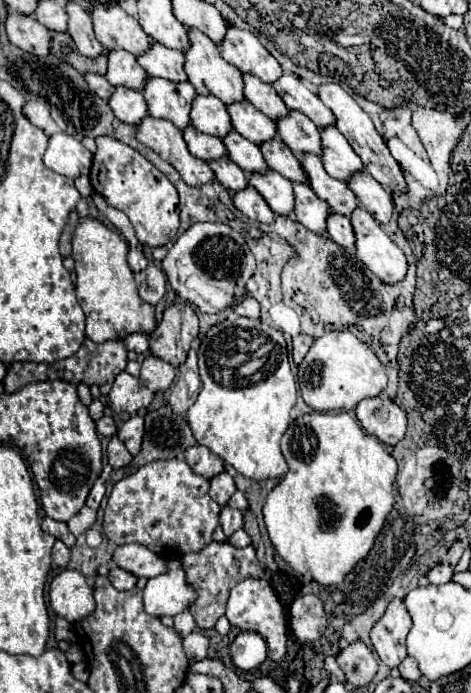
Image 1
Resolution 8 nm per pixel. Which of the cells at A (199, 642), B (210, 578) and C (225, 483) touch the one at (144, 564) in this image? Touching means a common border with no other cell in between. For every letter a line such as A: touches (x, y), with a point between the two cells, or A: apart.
A: apart
B: apart
C: apart

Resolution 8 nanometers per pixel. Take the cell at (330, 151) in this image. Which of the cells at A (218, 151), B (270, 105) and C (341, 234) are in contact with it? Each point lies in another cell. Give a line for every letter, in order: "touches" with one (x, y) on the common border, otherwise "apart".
A: apart
B: apart
C: apart

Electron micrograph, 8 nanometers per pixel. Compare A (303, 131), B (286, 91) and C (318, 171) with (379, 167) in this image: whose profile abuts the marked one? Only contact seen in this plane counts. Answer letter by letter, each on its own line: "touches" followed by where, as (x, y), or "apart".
A: apart
B: touches (328, 108)
C: apart

